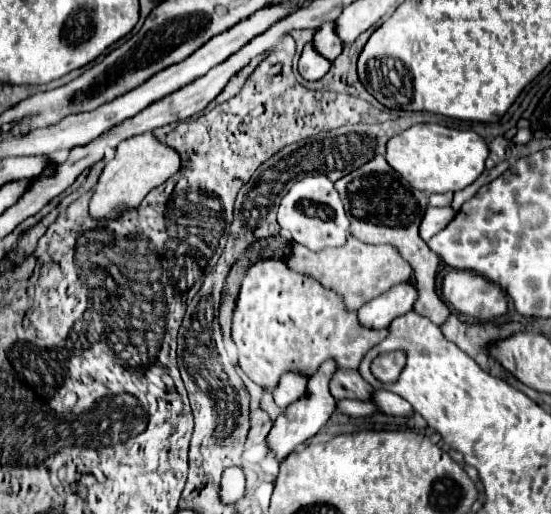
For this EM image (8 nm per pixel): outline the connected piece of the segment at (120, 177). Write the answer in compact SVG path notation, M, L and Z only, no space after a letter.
M144 133L138 137L126 139L124 143L118 145L114 159L110 159L106 167L102 169L102 175L98 179L98 185L88 205L90 217L96 221L120 219L124 215L124 209L136 209L152 189L168 181L168 177L178 173L180 167L182 167L180 153L160 143L152 133Z

